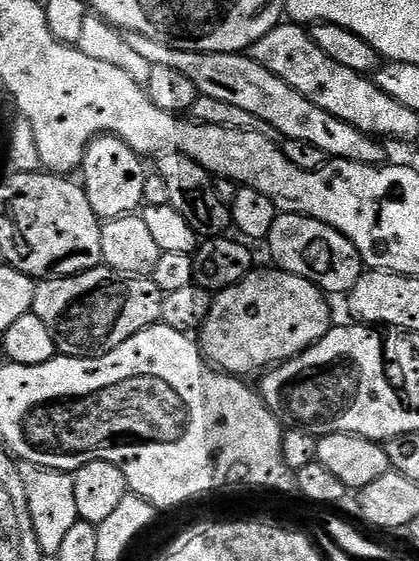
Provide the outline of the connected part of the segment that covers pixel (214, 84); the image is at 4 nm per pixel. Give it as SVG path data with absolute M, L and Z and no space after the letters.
M127 33L126 40L130 47L142 59L148 60L150 67L163 66L176 68L183 76L188 76L192 84L196 84L199 95L212 100L224 100L224 104L233 104L244 112L252 112L252 116L260 116L267 124L272 124L283 139L304 140L304 144L316 144L327 159L343 158L349 162L359 162L376 166L387 161L386 150L377 137L357 130L352 124L332 116L332 112L324 112L324 108L316 108L312 100L300 96L296 88L284 84L280 76L268 72L249 53L236 54L201 54L195 50L181 50L175 46L164 44L160 40L152 40L152 36Z

